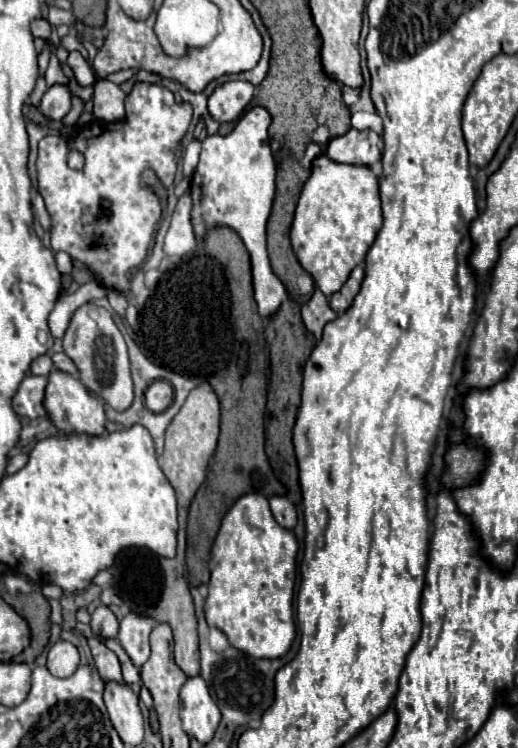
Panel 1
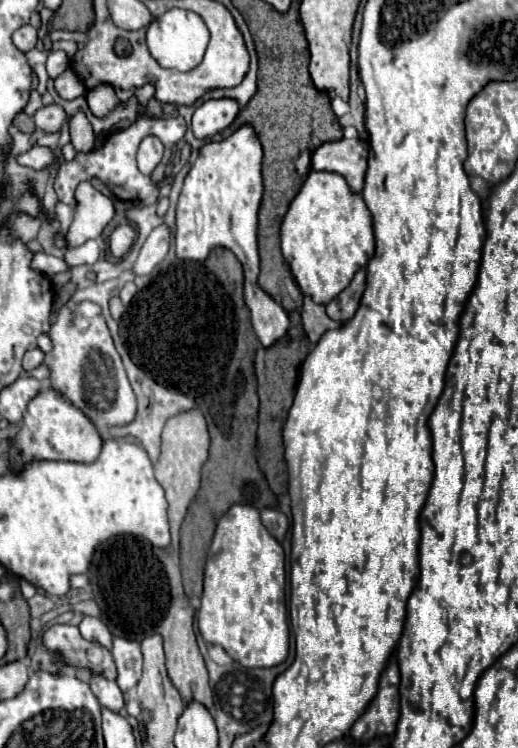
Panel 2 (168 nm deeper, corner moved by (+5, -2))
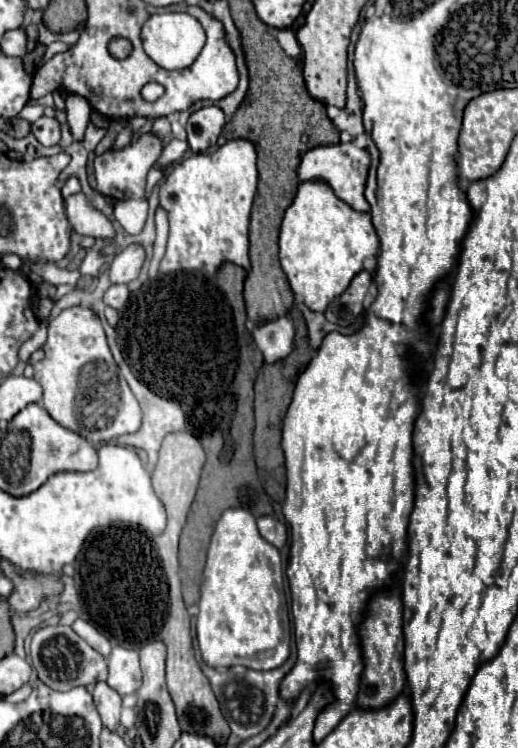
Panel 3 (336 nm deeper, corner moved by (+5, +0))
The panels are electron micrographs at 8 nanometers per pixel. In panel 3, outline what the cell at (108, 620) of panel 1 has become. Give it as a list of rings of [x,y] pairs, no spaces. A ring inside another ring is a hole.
[[[75,620],[73,622],[73,626],[71,626],[75,632],[77,632],[77,636],[81,636],[91,648],[95,648],[101,656],[109,656],[111,654],[111,642],[91,624],[88,620]]]

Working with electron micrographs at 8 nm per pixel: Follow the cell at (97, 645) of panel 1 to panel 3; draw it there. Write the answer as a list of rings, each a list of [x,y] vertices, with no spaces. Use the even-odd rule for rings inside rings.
[[[97,682],[93,688],[93,700],[97,706],[97,712],[101,716],[101,722],[107,730],[115,732],[119,728],[119,716],[121,716],[121,696],[115,694],[107,686],[107,682]]]

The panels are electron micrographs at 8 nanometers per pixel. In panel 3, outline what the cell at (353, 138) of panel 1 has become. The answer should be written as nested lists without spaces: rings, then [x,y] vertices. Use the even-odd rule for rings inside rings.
[[[353,142],[335,144],[335,146],[317,146],[317,148],[311,148],[309,152],[305,152],[305,156],[301,158],[301,164],[297,168],[297,176],[301,182],[311,182],[311,180],[327,182],[339,200],[343,200],[357,212],[369,212],[369,204],[363,194],[365,184],[367,184],[369,164],[371,164],[369,152],[357,148]]]

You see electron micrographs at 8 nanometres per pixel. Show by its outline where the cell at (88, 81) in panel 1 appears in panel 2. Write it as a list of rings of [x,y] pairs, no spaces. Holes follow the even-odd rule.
[[[67,68],[61,76],[55,78],[55,90],[65,100],[73,100],[73,98],[83,96],[87,92],[85,84],[79,80],[79,76],[75,74],[73,68]]]

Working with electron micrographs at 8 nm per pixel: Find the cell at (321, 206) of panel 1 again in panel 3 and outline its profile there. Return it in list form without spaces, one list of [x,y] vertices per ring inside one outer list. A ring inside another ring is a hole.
[[[301,182],[297,196],[287,208],[279,236],[279,258],[289,280],[294,306],[299,300],[313,312],[325,312],[329,302],[341,296],[353,276],[363,270],[363,260],[379,252],[379,238],[371,216],[351,210],[335,198],[325,182]]]

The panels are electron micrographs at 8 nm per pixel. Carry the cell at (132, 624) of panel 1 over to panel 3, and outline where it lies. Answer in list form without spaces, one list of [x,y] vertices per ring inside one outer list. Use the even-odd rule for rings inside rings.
[[[115,646],[111,656],[109,656],[107,668],[109,668],[107,684],[119,696],[135,694],[139,690],[139,686],[141,686],[141,668],[139,668],[139,654],[135,650]]]

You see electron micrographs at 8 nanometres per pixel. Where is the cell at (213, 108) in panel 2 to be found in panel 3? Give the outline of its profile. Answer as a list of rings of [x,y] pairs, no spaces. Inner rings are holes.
[[[205,106],[193,112],[187,120],[187,142],[193,154],[213,146],[223,130],[225,116],[217,106]]]

